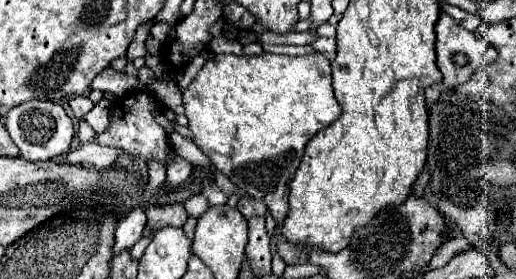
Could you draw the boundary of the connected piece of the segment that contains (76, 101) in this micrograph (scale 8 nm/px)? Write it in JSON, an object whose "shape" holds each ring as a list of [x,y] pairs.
{"shape":[[[74,96],[74,98],[70,98],[70,108],[72,108],[72,112],[74,112],[74,116],[78,118],[78,120],[84,120],[84,116],[92,110],[92,100],[88,98],[88,96]]]}

